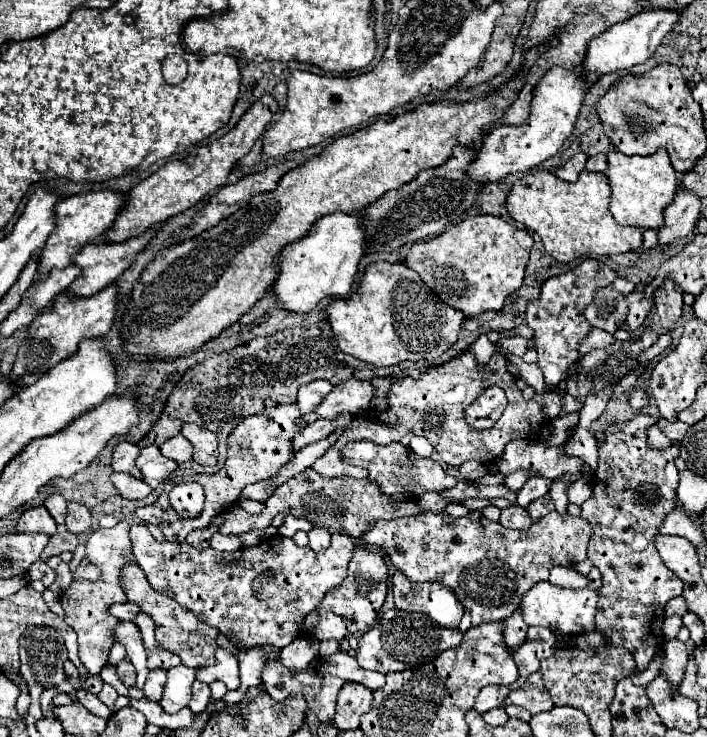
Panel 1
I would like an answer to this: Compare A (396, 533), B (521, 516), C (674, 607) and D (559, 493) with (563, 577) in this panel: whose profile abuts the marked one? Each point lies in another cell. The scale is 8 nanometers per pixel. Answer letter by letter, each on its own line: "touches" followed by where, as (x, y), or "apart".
A: touches (556, 566)
B: apart
C: apart
D: apart

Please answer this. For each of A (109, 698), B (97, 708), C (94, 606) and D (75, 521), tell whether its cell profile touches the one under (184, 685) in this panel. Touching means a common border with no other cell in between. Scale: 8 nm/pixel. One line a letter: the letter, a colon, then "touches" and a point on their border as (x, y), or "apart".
A: apart
B: apart
C: apart
D: apart

